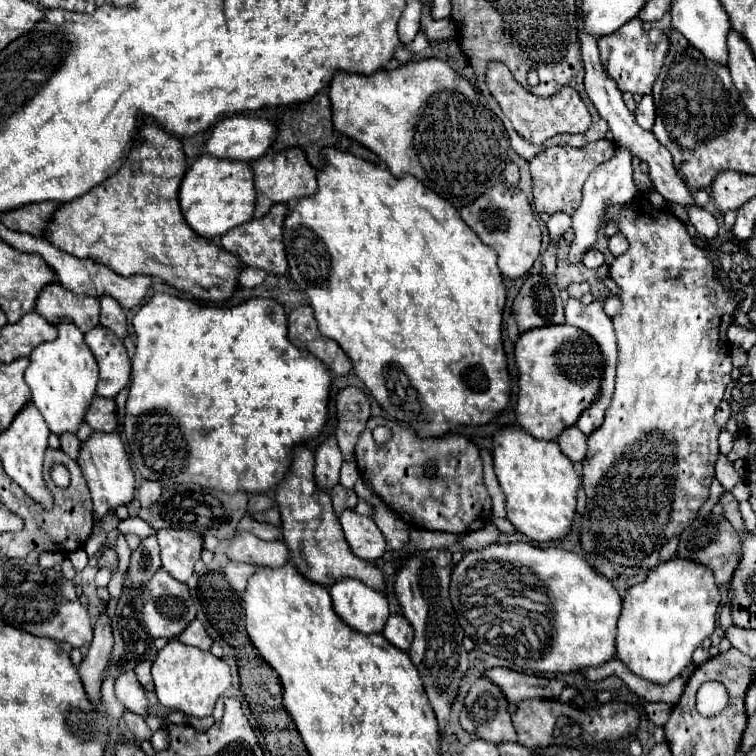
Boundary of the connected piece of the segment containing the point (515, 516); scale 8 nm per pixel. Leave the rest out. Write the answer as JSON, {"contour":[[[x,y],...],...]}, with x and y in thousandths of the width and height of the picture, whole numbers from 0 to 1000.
{"contour":[[[663,563],[652,577],[652,622],[671,664],[671,688],[684,704],[697,706],[708,717],[726,717],[747,709],[761,683],[761,653],[769,632],[758,611],[745,603],[731,582],[710,582],[692,566]]]}

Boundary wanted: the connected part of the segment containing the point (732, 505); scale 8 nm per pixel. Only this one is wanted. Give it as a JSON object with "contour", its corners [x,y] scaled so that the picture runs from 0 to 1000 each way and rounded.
{"contour":[[[959,651],[959,653],[954,653],[951,667],[956,669],[956,683],[970,693],[970,698],[972,698],[975,704],[983,704],[985,696],[983,696],[983,685],[980,685],[980,680],[978,680],[978,664],[975,664],[964,651]]]}

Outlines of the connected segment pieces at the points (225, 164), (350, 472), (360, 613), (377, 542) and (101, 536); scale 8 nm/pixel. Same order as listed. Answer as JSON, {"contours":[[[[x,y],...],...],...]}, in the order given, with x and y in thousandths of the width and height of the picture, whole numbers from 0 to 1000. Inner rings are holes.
{"contours":[[[[263,206],[258,217],[245,228],[237,246],[237,272],[247,296],[271,317],[284,317],[306,302],[332,291],[337,270],[335,230],[329,217],[308,212],[276,212]]],[[[454,611],[454,616],[451,616],[451,640],[456,646],[467,646],[472,635],[475,635],[472,614],[470,611]]],[[[448,765],[435,778],[440,804],[467,833],[480,839],[504,836],[515,817],[509,786],[467,765]]],[[[456,672],[448,683],[448,690],[454,696],[456,714],[472,738],[496,741],[507,735],[509,712],[488,683],[478,683],[470,675]]],[[[130,704],[122,708],[119,713],[111,720],[111,726],[118,737],[124,735],[132,729],[132,726],[139,721],[142,713],[142,706],[136,704]]]]}

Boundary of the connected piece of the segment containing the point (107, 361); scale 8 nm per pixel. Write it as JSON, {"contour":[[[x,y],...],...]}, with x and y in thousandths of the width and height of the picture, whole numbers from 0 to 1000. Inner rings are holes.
{"contour":[[[139,431],[120,434],[112,442],[112,452],[131,481],[128,524],[152,526],[168,511],[173,492],[173,479],[163,452]]]}

